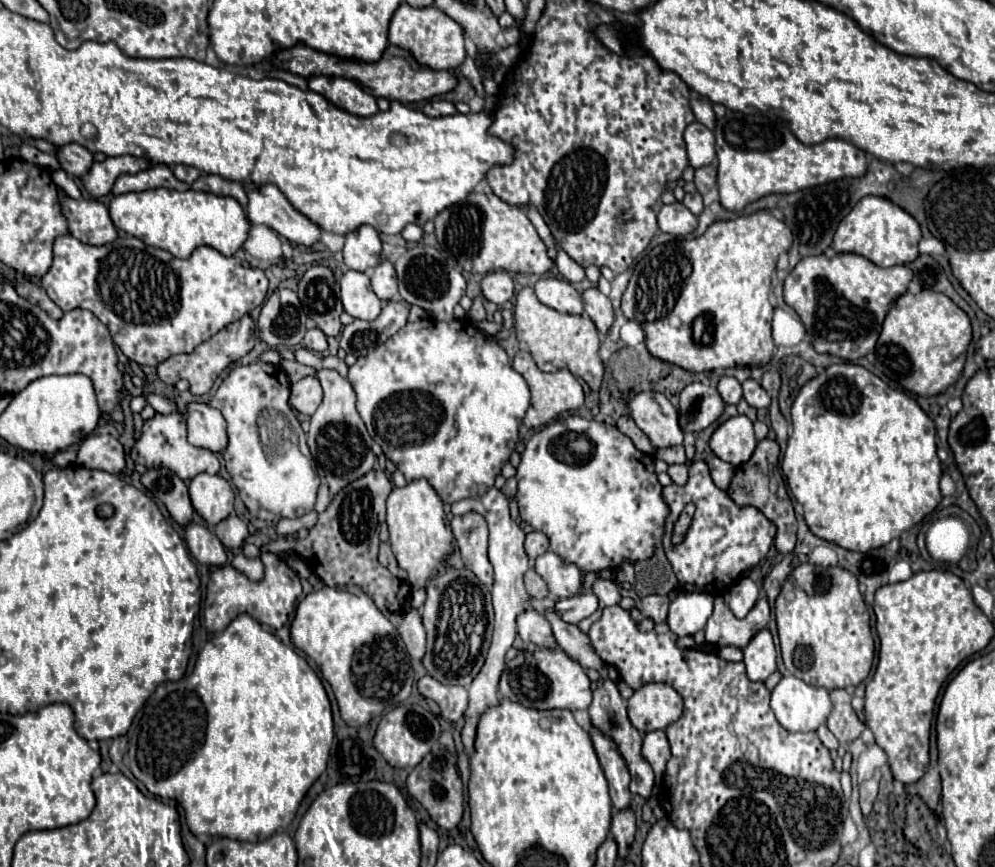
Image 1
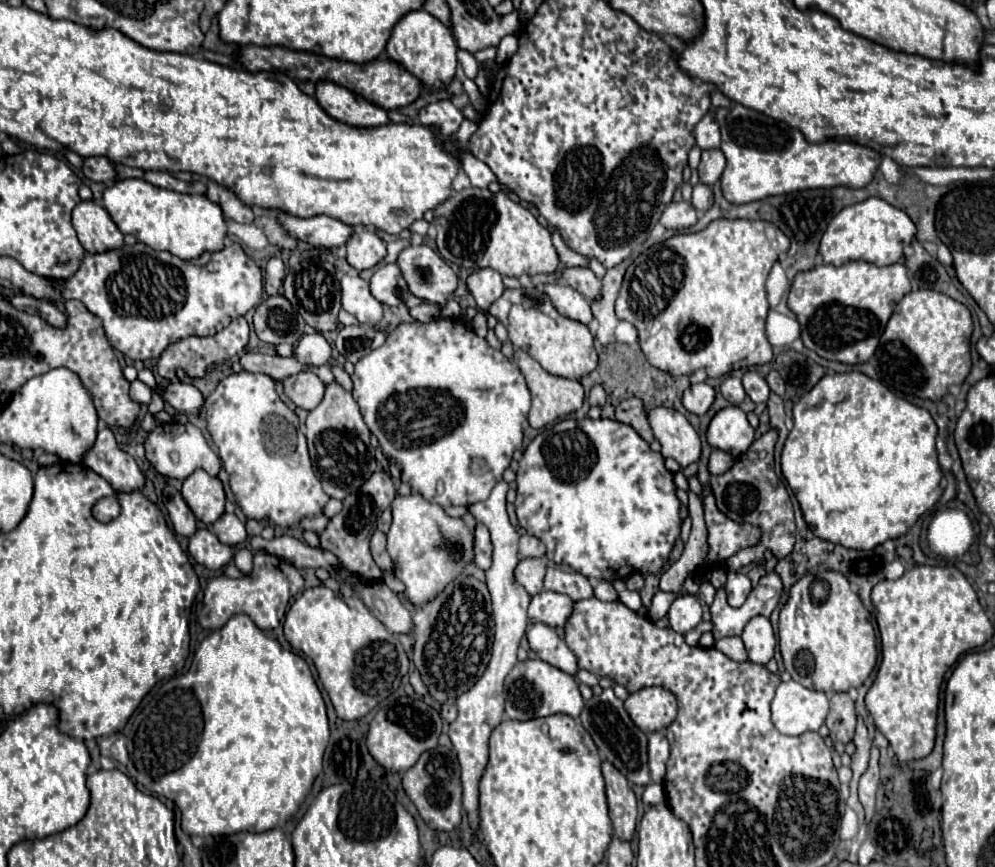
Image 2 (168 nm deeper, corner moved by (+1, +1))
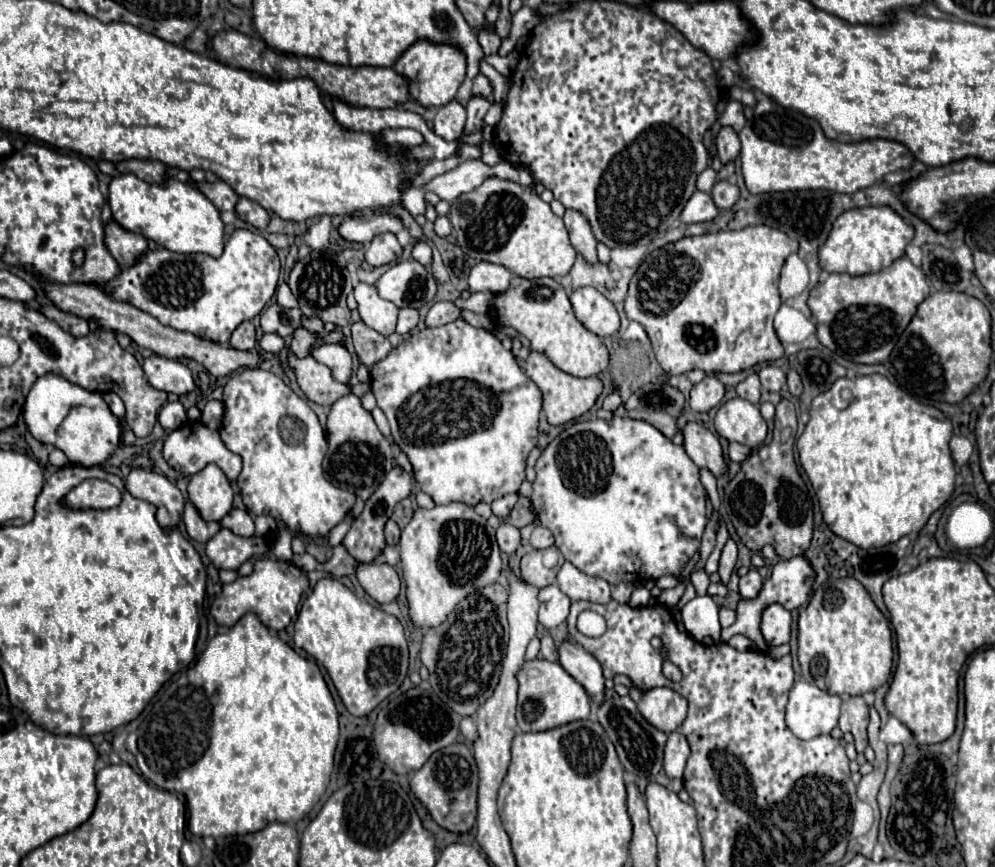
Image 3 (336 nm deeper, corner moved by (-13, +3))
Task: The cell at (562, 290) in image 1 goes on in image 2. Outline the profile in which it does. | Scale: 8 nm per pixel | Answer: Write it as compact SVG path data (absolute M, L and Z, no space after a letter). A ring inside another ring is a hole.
M545 284L545 294L551 298L557 312L565 318L577 320L581 324L589 324L593 320L593 312L589 308L589 300L581 296L577 290L565 284Z

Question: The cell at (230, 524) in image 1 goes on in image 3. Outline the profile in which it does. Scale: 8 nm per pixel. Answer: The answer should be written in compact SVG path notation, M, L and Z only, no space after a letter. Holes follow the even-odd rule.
M233 508L223 520L221 524L225 528L229 528L231 532L235 532L237 536L253 536L255 534L255 524L253 524L253 518L249 516L247 510L239 510L239 508Z

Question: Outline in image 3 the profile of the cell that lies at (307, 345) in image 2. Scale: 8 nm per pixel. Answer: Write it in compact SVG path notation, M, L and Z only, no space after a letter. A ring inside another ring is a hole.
M321 344L313 348L313 358L331 368L333 378L347 384L351 376L351 354L345 346L339 344Z

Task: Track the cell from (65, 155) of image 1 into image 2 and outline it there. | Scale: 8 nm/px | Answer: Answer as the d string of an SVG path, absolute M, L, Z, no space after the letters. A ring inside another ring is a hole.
M103 156L85 158L83 174L93 182L113 182L117 176L113 162L109 162L109 158L103 158Z

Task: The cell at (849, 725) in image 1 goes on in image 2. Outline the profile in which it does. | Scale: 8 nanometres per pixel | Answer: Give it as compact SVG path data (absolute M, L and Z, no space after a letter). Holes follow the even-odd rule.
M833 694L831 696L831 710L827 714L827 728L835 734L835 738L843 744L853 740L855 734L855 706L849 694Z

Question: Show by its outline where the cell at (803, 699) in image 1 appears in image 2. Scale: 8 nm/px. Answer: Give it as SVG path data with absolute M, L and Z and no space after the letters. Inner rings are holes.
M795 680L781 682L777 692L775 692L775 698L771 702L771 720L777 726L777 730L781 734L787 734L787 736L799 736L799 734L809 732L809 730L817 732L821 728L821 724L825 722L827 712L829 712L827 696L819 690L809 690Z

